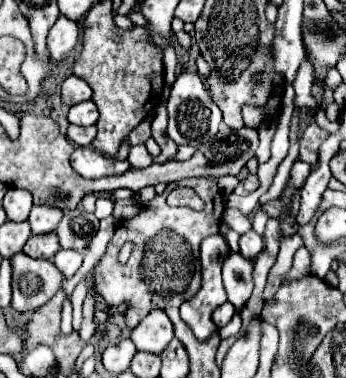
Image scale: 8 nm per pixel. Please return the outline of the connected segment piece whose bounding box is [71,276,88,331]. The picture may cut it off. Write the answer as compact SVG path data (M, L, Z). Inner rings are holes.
M85 276L76 286L71 296L71 303L73 308L72 327L76 331L80 330L81 323L83 320L82 305L85 300L87 291L88 291L87 276Z

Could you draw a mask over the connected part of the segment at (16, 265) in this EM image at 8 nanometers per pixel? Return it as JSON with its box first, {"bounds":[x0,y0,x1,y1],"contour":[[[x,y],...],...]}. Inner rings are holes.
{"bounds":[10,252,64,310],"contour":[[[18,252],[10,258],[10,264],[14,310],[38,310],[60,290],[64,276],[50,260],[36,260],[24,252]]]}

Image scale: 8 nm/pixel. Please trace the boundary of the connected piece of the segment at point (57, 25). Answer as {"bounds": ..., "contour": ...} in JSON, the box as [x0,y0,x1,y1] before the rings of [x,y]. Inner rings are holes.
{"bounds":[48,16,78,60],"contour":[[[58,16],[58,20],[54,22],[54,26],[50,28],[48,34],[48,52],[54,60],[64,60],[72,48],[76,46],[78,40],[78,26],[74,20],[68,20],[66,16]]]}

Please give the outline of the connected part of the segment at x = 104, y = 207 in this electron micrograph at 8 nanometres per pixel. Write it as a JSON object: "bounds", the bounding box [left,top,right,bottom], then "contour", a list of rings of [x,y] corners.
{"bounds":[96,198,114,220],"contour":[[[98,198],[96,200],[96,216],[102,220],[114,212],[114,202],[110,198]]]}

